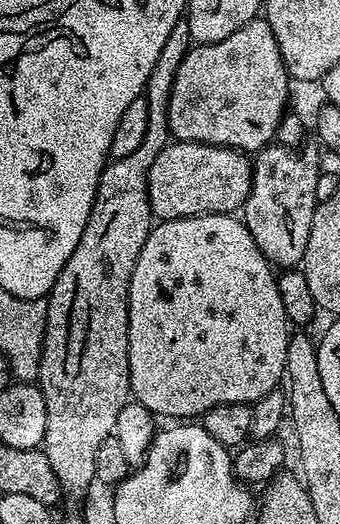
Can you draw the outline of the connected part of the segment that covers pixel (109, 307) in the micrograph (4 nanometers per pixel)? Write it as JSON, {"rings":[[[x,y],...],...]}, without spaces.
{"rings":[[[179,20],[177,26],[173,26],[168,40],[165,41],[165,47],[161,49],[157,66],[153,66],[147,79],[145,138],[141,140],[141,146],[133,150],[133,154],[125,154],[125,158],[114,158],[103,169],[93,210],[89,210],[89,222],[85,222],[85,230],[81,230],[81,242],[77,242],[77,250],[69,254],[69,262],[65,262],[61,274],[57,274],[57,282],[53,282],[50,293],[46,297],[47,325],[37,381],[47,407],[45,438],[41,450],[49,458],[49,466],[53,466],[53,474],[57,474],[57,482],[66,499],[67,496],[71,500],[81,499],[86,494],[87,487],[96,483],[97,450],[101,450],[101,446],[113,435],[118,415],[132,399],[129,382],[129,310],[127,309],[129,282],[133,274],[133,266],[137,262],[137,254],[141,254],[141,246],[145,246],[145,238],[149,238],[153,227],[147,189],[149,166],[153,166],[153,158],[157,158],[157,154],[161,154],[161,150],[166,148],[172,139],[167,117],[171,87],[177,78],[177,70],[185,54],[192,46],[193,41],[187,21]]]}

